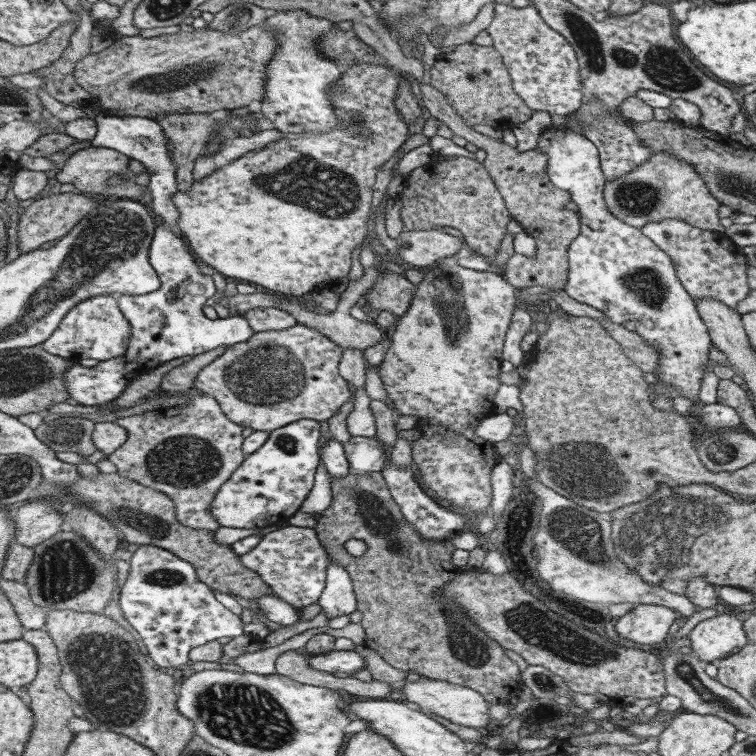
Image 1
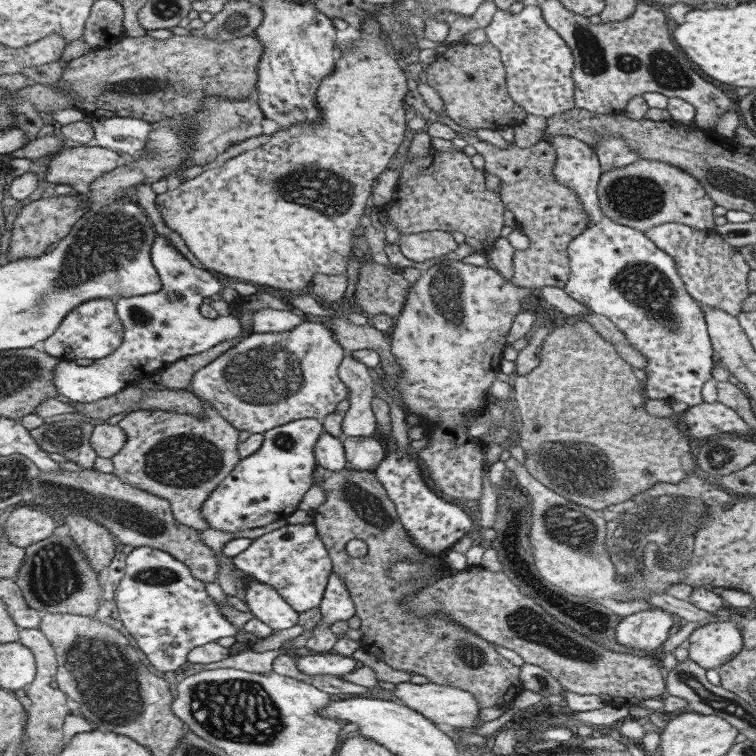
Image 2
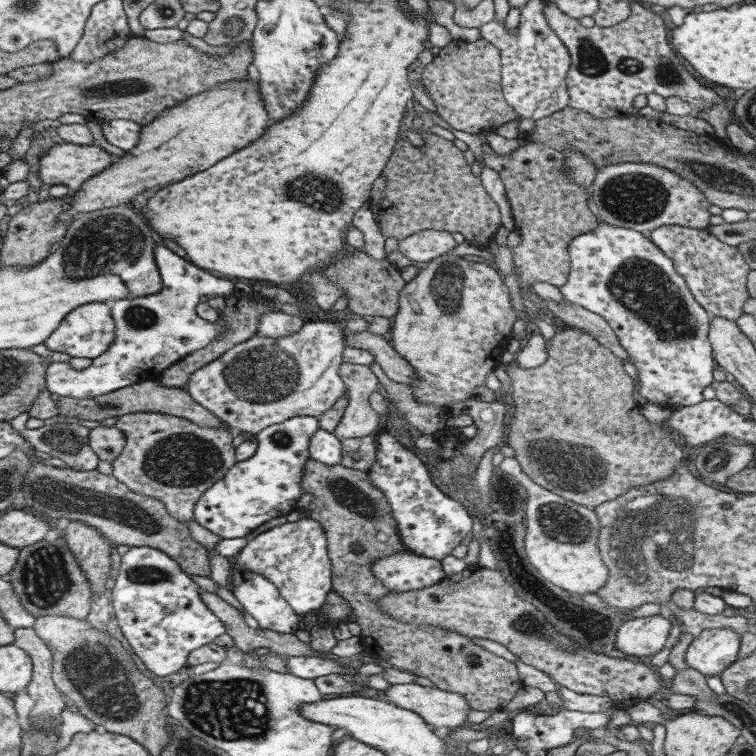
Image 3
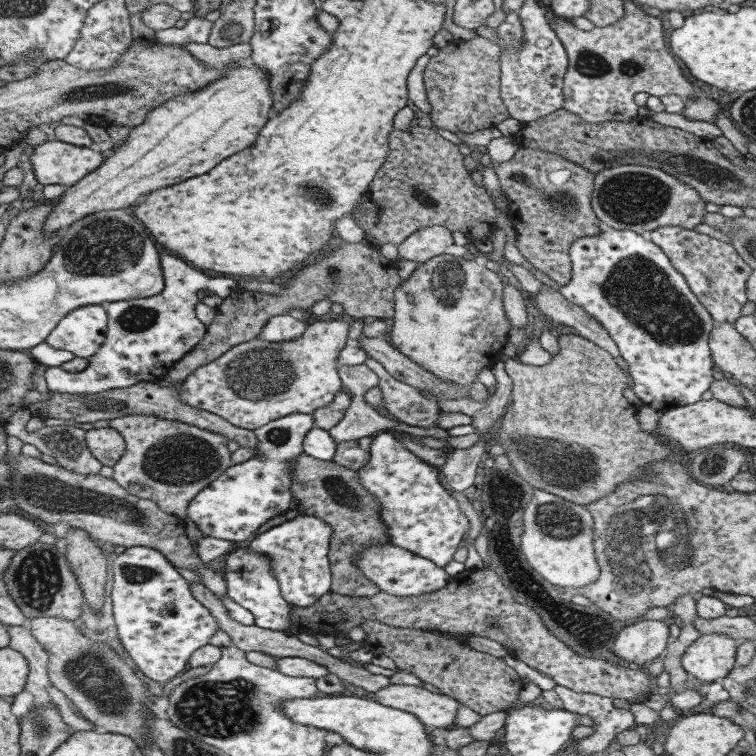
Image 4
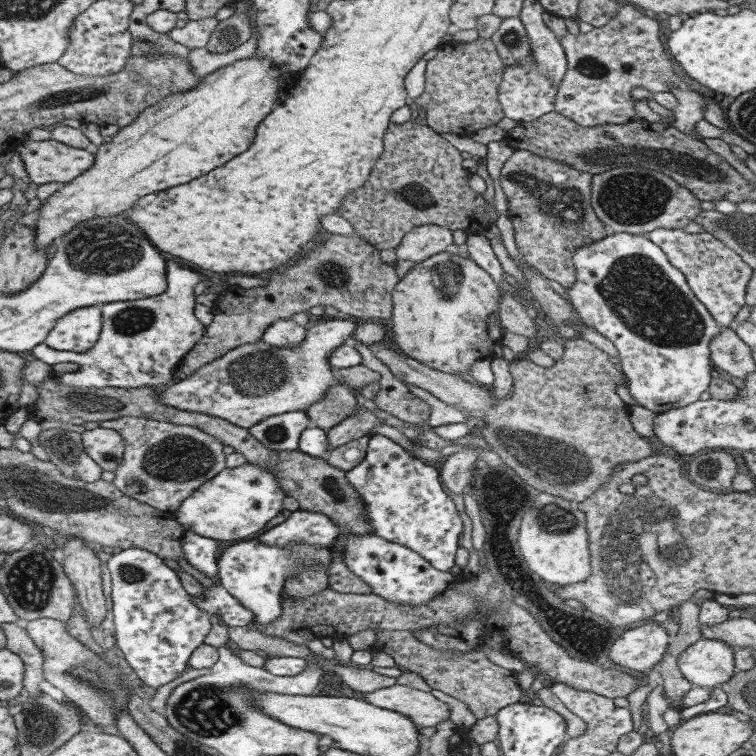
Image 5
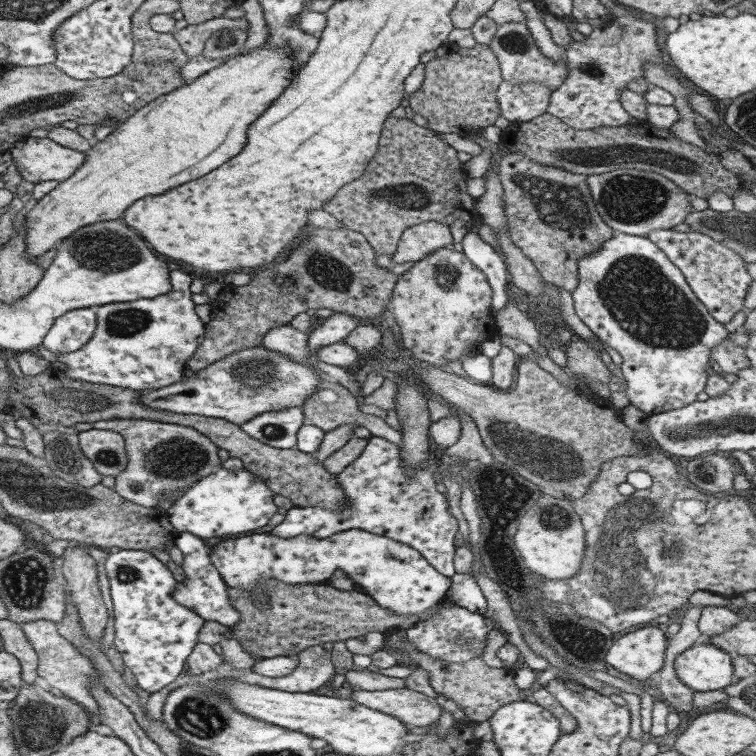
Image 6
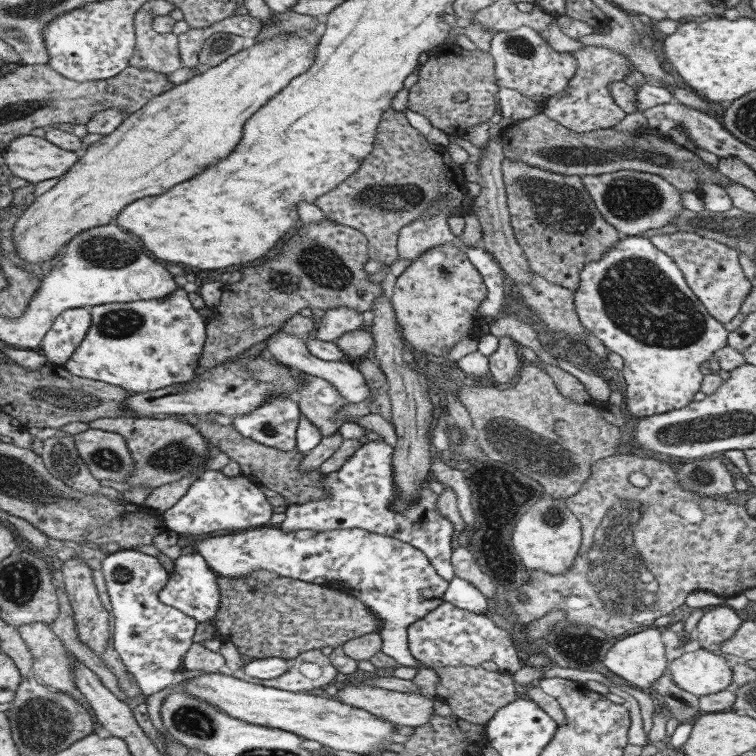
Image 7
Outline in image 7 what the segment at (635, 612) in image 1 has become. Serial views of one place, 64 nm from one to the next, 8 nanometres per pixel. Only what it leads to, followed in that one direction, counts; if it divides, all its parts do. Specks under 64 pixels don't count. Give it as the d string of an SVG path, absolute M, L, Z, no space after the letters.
M649 626L635 634L622 636L606 650L603 665L618 678L628 681L631 687L650 692L651 686L664 673L667 666L659 633L660 629Z

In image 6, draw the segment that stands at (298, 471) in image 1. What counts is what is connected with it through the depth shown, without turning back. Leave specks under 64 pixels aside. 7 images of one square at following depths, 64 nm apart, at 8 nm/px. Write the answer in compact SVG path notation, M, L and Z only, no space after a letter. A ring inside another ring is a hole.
M300 407L263 412L243 424L241 430L267 446L290 449L296 446L297 430L306 422ZM221 466L214 470L206 478L201 478L195 484L189 486L187 490L178 497L173 504L167 508L167 519L179 532L188 532L205 540L219 540L243 536L254 531L267 529L269 518L277 512L277 506L273 503L274 492L267 487L266 483L256 478L243 468L239 470L225 470Z

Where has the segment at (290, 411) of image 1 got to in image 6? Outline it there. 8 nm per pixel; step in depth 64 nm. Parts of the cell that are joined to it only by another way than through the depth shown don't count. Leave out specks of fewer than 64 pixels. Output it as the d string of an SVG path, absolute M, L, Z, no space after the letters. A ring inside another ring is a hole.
M333 312L313 332L309 332L306 338L309 356L316 358L315 352L320 347L343 342L357 326L353 315ZM258 345L253 348L235 351L170 385L158 389L139 391L139 401L151 409L222 418L227 422L239 425L255 418L255 416L259 416L259 414L263 414L263 412L285 410L285 408L291 408L291 406L301 407L301 404L305 402L305 398L309 398L309 394L317 388L317 384L322 379L325 379L324 374L319 373L315 367L307 367L303 363L299 364L299 361L291 361L287 355Z

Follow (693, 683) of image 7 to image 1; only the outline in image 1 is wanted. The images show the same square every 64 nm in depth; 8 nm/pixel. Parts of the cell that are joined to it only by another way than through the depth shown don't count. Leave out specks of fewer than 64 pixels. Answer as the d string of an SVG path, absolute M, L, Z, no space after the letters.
M733 612L701 620L687 635L691 652L704 664L715 663L748 643L743 630L742 622Z

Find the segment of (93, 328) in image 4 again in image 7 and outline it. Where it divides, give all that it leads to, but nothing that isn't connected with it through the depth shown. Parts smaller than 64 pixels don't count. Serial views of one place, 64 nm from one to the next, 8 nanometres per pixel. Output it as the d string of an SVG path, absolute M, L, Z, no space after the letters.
M89 308L63 310L54 318L38 351L46 357L47 362L63 366L69 355L83 341L90 327Z

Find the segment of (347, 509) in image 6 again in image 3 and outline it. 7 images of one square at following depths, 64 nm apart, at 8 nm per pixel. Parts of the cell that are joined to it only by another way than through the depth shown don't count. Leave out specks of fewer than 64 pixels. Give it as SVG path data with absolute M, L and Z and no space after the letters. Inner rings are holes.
M388 433L375 435L377 456L367 468L368 480L383 493L395 519L395 529L403 547L417 556L443 560L470 532L471 518L464 506L443 494L431 482L430 468L413 453L401 446L395 436ZM307 516L295 522L286 522L256 535L232 558L232 566L243 566L269 580L283 602L298 616L324 604L331 587L330 560L327 542L319 521Z

